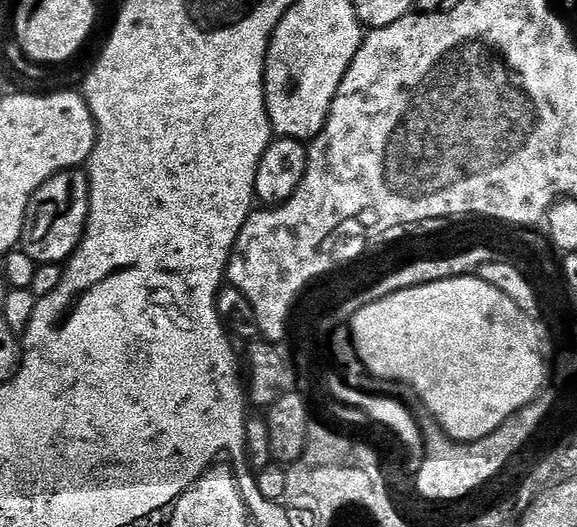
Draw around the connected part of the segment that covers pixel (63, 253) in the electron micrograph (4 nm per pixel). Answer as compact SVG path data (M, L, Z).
M80 168L54 174L33 194L28 203L24 229L20 235L22 251L30 254L37 265L59 264L76 253L88 224L88 173Z

